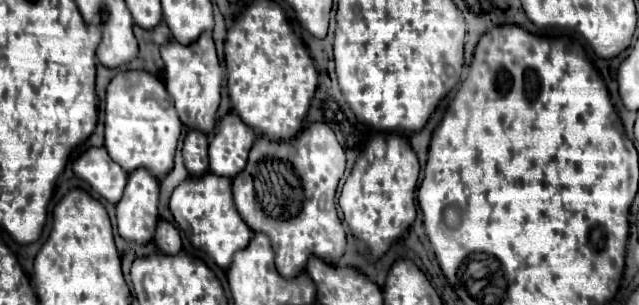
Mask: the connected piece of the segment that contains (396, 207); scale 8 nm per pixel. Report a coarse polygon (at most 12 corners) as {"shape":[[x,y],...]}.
{"shape":[[377,134],[339,206],[379,260],[417,218],[419,160]]}

